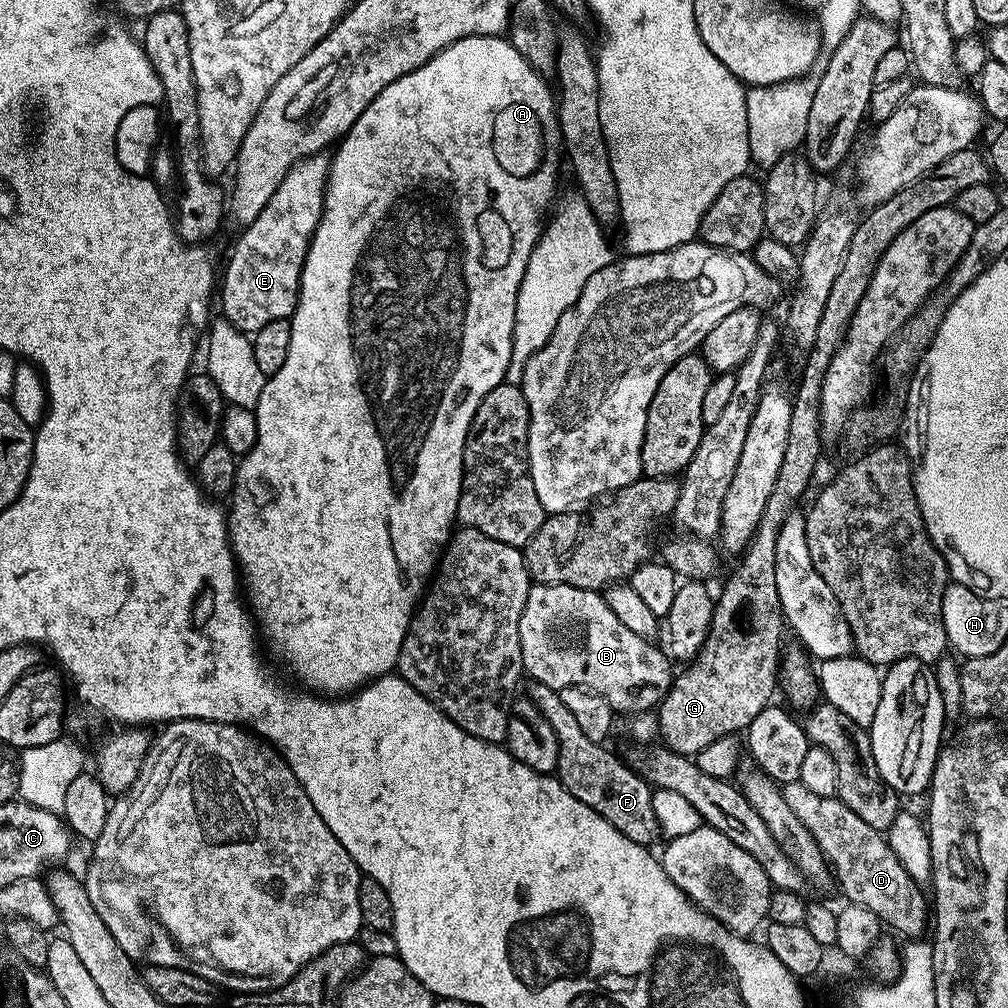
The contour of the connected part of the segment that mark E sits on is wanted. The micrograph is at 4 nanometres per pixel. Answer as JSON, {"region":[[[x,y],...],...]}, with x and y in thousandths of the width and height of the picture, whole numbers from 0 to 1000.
{"region":[[[321,153],[303,155],[280,177],[280,185],[272,188],[272,196],[260,204],[260,212],[252,216],[241,227],[242,230],[234,238],[230,251],[226,254],[226,264],[220,268],[220,285],[216,290],[216,298],[222,301],[220,313],[229,319],[236,328],[253,331],[264,323],[264,319],[285,317],[294,308],[298,295],[298,273],[302,258],[306,255],[306,245],[310,234],[317,222],[317,214],[321,210],[321,184],[325,182],[326,156]]]}

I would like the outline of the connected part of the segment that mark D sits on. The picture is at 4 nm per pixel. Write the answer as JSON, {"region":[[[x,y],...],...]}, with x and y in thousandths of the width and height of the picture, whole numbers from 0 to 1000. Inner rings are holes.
{"region":[[[793,773],[777,779],[776,785],[780,800],[788,804],[792,815],[796,815],[812,835],[828,876],[833,876],[837,884],[836,892],[843,897],[870,902],[876,916],[901,929],[897,931],[916,930],[923,913],[923,897],[918,882],[899,867],[899,859],[891,855],[878,826],[867,819],[859,819],[859,815],[855,815],[855,812],[851,812],[851,808],[847,808],[847,804],[829,790],[804,788]]]}

